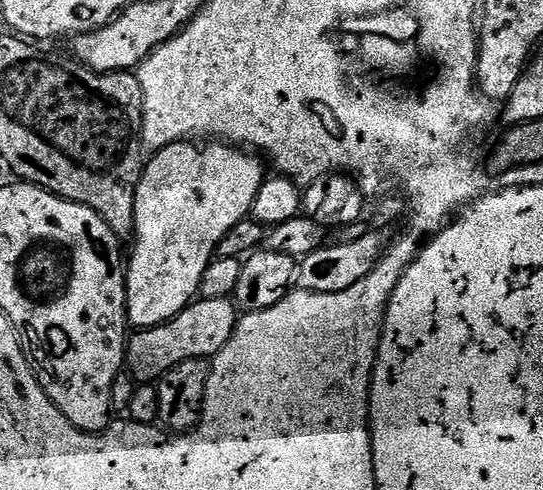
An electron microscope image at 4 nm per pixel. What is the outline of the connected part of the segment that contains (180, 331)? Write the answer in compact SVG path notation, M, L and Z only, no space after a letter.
M197 299L189 304L187 308L181 310L180 314L175 316L173 320L167 320L166 323L160 324L156 328L146 328L137 331L129 339L126 345L127 371L130 373L133 381L156 382L159 381L160 377L165 376L167 372L174 370L174 366L178 366L182 362L187 360L208 360L213 356L217 356L222 350L222 346L226 346L226 342L230 342L230 334L234 334L237 319L238 308L231 299Z

